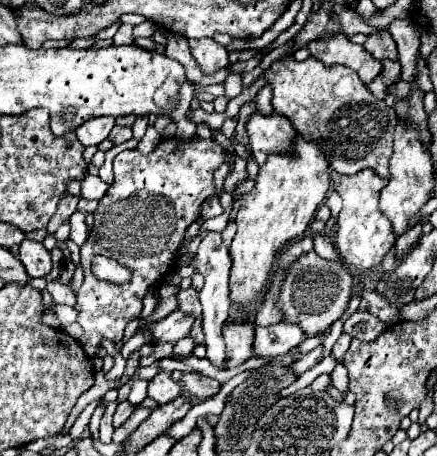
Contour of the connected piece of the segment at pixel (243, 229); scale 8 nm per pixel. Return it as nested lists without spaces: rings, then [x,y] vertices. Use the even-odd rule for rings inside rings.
[[[297,136],[297,140],[299,142],[293,156],[267,156],[267,162],[261,166],[255,178],[255,188],[245,194],[237,212],[237,234],[229,246],[233,260],[229,292],[233,304],[249,306],[261,300],[279,250],[283,244],[299,238],[307,230],[315,210],[321,206],[329,190],[329,166],[323,152],[317,148],[317,144],[307,142],[301,136]]]

